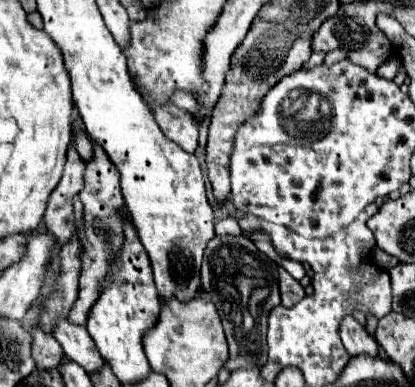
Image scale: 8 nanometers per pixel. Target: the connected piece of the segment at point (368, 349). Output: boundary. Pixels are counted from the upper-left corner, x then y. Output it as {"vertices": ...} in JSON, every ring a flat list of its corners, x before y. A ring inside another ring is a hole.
{"vertices":[[346,315,342,319,340,337,342,337,342,343,344,343,346,351,348,351,348,355,352,355,352,357,362,355,362,353,378,355,376,341,366,333,366,329,352,315]]}

